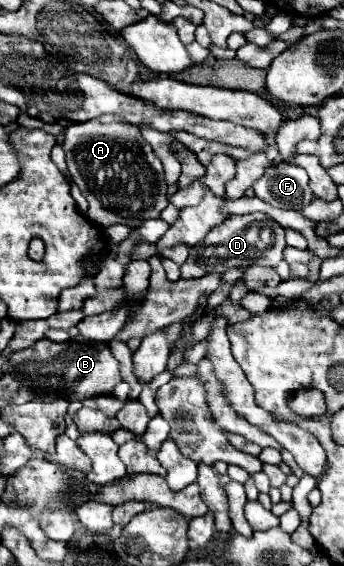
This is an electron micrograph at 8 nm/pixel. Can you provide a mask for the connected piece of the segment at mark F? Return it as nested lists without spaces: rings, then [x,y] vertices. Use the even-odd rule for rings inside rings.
[[[286,162],[270,166],[252,188],[258,198],[284,210],[302,210],[302,206],[308,206],[314,200],[306,170]]]

